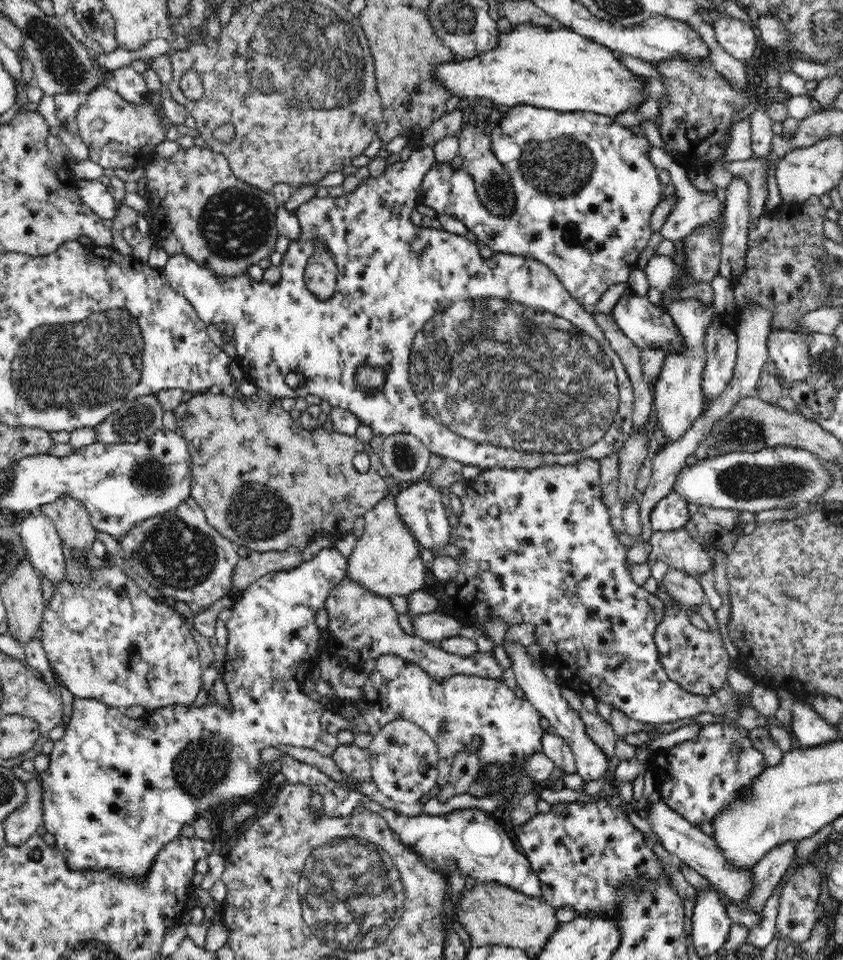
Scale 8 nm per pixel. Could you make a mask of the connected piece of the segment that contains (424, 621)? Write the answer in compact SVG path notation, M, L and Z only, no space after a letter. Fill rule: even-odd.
M438 611L418 614L410 619L415 635L428 642L444 640L460 634L463 627L460 621Z

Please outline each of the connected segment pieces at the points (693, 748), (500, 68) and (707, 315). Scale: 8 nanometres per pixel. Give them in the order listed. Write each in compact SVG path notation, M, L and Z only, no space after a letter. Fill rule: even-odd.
M732 721L701 726L696 740L686 740L652 754L647 770L660 783L660 799L690 824L711 824L713 817L741 789L768 766L760 751L754 748L748 730Z
M532 24L512 25L508 33L499 36L499 43L491 51L483 52L472 59L456 58L456 64L442 63L435 68L435 76L440 76L440 85L452 92L452 97L486 98L500 106L512 107L516 104L536 105L558 112L593 112L604 116L616 117L618 112L634 110L636 104L646 100L642 92L644 84L622 66L606 46L598 44L572 29L562 27L550 30L544 26Z
M680 299L680 302L670 302L666 310L675 321L676 328L682 332L684 348L683 351L676 351L675 354L665 355L659 378L652 384L653 412L656 427L663 430L668 444L674 444L694 426L695 420L706 408L701 385L706 361L704 338L706 338L706 328L710 326L710 322L717 314L713 305L704 305L698 299Z

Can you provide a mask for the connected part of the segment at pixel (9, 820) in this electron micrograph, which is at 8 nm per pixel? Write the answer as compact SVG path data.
M34 771L34 776L29 781L25 782L25 787L26 802L1 822L3 824L7 845L20 846L24 844L33 834L36 834L36 830L43 824L40 772Z

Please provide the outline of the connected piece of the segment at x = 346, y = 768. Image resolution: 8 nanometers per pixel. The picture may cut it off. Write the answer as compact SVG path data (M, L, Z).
M355 743L351 745L338 745L331 754L338 768L352 776L355 780L368 782L371 780L370 751L359 747Z

